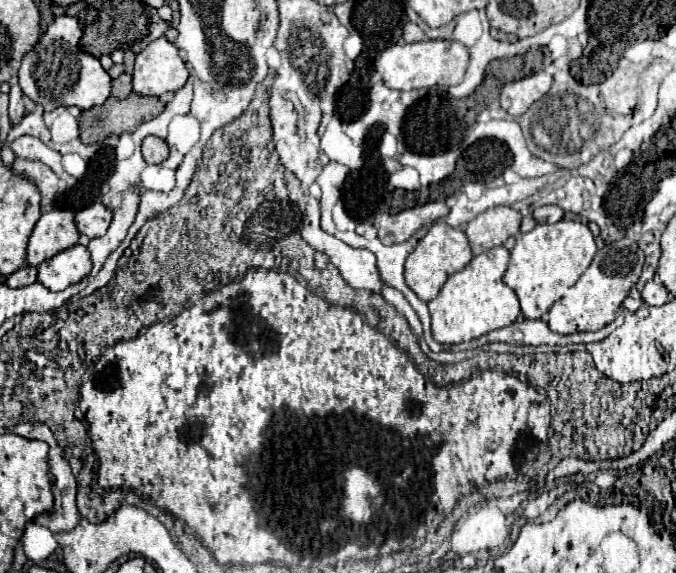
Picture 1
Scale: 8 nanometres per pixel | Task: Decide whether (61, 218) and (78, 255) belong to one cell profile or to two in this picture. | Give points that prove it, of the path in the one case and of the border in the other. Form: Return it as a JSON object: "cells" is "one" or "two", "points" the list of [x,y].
{"cells":"two","points":[[38,268],[44,261],[81,242]]}

